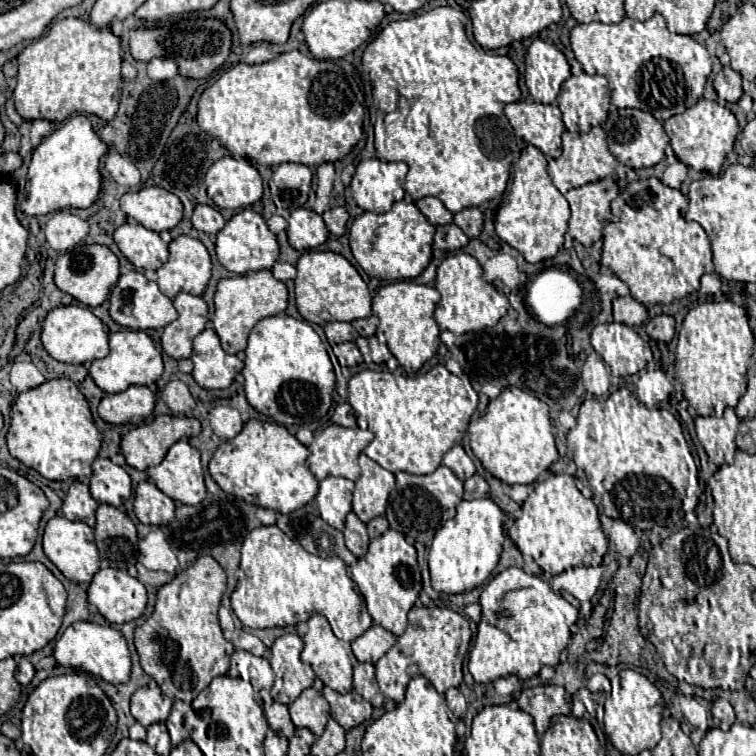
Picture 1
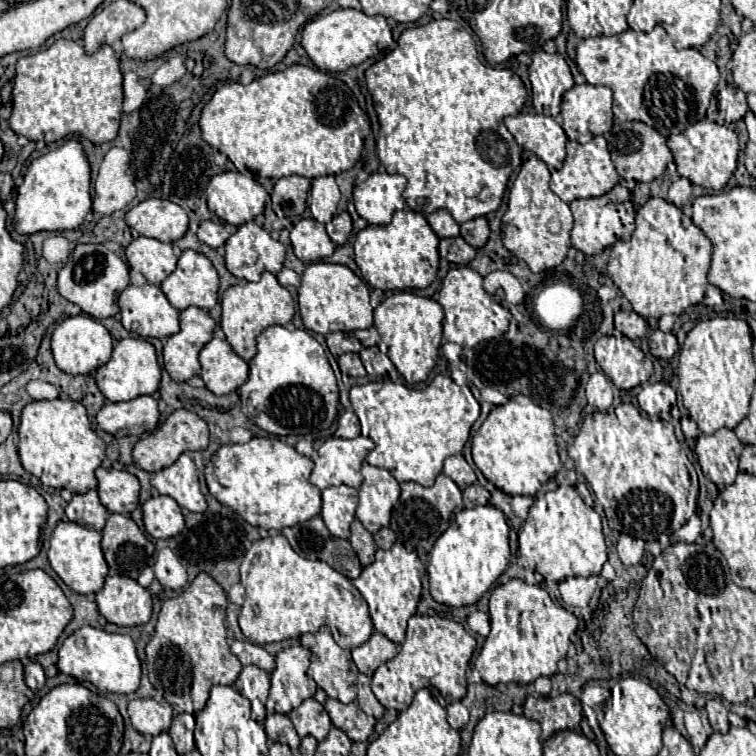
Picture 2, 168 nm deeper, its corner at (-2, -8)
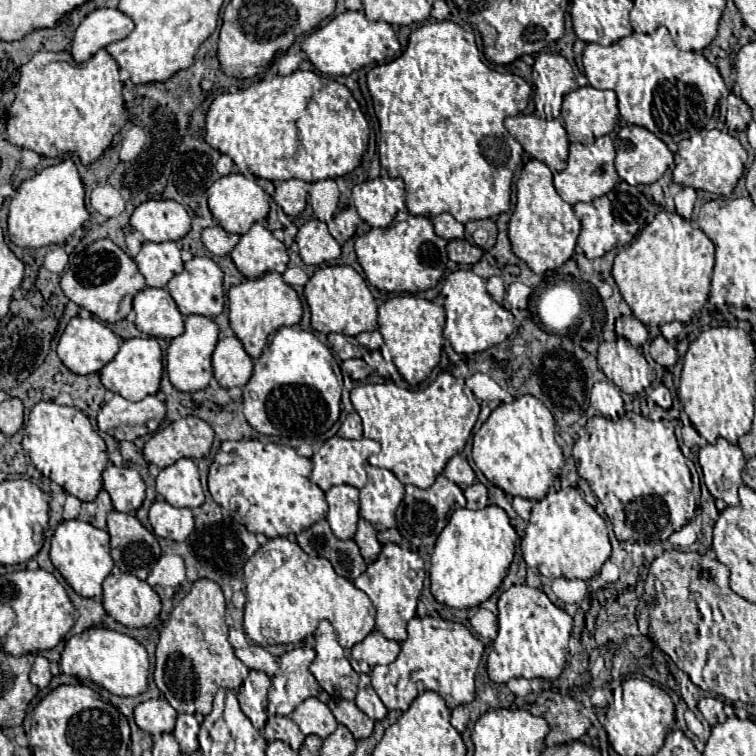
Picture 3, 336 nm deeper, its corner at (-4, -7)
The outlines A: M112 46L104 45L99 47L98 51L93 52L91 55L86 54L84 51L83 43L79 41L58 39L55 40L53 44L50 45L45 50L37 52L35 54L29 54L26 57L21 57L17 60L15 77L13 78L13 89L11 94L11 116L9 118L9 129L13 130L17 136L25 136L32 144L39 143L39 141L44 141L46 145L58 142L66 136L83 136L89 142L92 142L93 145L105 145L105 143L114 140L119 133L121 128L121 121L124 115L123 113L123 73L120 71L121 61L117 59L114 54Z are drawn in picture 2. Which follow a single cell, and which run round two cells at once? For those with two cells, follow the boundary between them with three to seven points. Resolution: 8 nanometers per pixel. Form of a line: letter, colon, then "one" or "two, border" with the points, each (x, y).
A: one

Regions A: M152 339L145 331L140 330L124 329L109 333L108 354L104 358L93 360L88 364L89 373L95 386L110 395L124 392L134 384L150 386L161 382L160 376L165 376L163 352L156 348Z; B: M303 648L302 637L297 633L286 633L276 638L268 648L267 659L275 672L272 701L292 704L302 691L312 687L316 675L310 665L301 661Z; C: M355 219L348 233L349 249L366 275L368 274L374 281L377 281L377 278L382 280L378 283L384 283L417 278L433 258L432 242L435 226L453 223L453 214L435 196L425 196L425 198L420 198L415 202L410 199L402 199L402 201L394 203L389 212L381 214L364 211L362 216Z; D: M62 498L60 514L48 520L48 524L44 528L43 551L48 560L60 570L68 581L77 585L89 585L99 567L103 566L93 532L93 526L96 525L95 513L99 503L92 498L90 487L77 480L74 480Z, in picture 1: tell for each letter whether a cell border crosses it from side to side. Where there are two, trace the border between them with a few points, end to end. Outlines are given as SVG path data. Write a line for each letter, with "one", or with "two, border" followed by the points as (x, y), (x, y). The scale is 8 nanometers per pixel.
A: one
B: one
C: two, border (414, 202), (415, 206), (434, 227)
D: two, border (60, 514), (63, 514), (72, 521), (83, 521), (92, 527)

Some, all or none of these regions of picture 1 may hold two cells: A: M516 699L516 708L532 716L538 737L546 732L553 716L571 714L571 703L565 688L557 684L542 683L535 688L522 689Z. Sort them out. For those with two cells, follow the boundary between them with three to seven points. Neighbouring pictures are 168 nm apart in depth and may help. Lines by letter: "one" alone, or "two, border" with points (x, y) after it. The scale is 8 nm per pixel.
A: one

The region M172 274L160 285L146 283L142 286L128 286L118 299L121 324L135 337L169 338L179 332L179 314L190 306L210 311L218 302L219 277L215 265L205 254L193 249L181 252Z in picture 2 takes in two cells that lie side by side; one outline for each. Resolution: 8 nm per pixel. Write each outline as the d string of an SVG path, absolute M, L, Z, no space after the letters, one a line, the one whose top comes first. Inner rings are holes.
M193 249L181 252L172 274L160 284L160 289L176 310L190 306L210 311L218 302L219 277L215 265L205 254Z
M146 283L142 286L128 286L118 299L120 307L121 324L126 331L132 332L135 337L169 338L179 332L180 311L171 306L166 294L159 285Z

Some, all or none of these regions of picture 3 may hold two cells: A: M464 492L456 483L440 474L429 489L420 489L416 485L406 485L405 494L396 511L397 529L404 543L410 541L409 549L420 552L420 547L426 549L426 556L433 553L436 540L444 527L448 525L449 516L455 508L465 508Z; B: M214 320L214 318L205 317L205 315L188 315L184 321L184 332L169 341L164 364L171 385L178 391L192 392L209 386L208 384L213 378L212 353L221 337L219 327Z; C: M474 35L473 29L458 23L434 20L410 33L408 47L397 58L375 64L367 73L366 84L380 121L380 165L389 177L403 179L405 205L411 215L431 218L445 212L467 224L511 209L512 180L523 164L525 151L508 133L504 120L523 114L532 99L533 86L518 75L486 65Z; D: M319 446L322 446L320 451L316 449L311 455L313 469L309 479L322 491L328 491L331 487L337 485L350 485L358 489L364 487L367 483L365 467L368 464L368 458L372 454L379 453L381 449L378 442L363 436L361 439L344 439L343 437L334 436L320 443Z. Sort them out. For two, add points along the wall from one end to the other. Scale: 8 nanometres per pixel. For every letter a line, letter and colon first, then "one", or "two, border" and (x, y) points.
A: one
B: one
C: one
D: one

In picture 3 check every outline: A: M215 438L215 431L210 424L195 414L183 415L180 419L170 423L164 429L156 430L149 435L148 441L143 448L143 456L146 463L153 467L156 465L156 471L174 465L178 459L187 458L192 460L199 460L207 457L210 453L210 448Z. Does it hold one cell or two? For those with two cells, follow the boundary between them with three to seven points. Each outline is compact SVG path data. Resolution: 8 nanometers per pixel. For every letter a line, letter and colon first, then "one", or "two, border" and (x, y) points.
A: one

